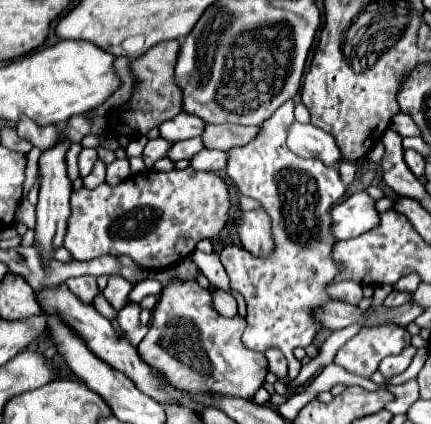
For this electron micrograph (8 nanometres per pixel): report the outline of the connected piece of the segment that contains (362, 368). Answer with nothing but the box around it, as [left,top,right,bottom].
[334,322,412,378]

